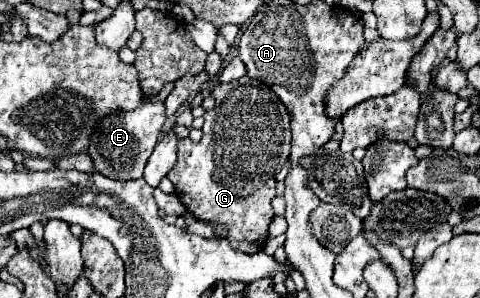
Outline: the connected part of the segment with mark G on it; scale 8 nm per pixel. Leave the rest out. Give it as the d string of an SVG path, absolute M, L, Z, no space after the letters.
M247 75L241 77L241 79L237 79L237 81L217 85L211 95L215 97L215 107L203 115L205 125L203 125L203 129L201 129L201 131L203 131L201 141L199 141L199 143L193 143L193 141L181 139L181 141L177 143L177 165L169 171L167 177L169 177L171 183L175 185L175 191L177 191L179 199L183 201L183 205L187 207L187 211L191 211L199 221L205 221L205 223L209 223L209 225L217 225L217 223L227 225L227 241L233 245L233 249L241 249L241 253L253 255L253 253L257 253L257 251L263 249L263 245L265 245L265 241L267 241L269 223L271 223L271 219L273 219L273 215L275 215L275 213L273 213L273 207L271 207L271 201L273 201L273 197L275 197L275 175L277 175L277 173L281 171L281 167L285 165L285 161L287 161L287 157L289 157L289 145L291 145L289 113L287 113L285 105L281 103L281 99L279 99L267 85L263 85L261 81L251 79L251 77L247 77Z

